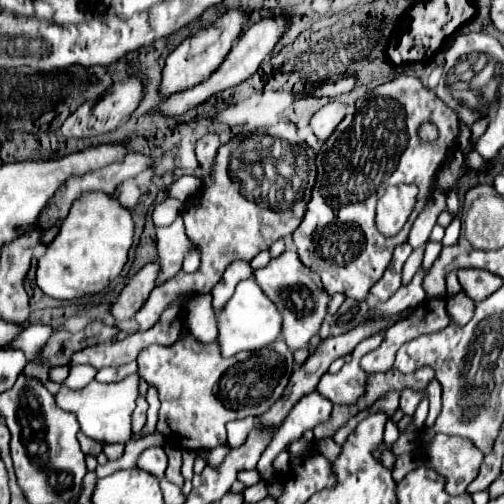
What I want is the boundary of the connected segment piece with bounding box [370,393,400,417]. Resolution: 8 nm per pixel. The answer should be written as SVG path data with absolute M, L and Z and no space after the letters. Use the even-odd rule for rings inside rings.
M386 393L386 397L382 397L382 401L376 401L370 407L370 411L384 411L392 417L398 409L398 399L400 399L400 393Z

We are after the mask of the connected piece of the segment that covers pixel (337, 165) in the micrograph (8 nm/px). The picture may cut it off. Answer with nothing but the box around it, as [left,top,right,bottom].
[294,75,460,301]

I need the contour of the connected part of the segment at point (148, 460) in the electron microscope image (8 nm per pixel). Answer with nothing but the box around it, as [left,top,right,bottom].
[136,447,168,477]

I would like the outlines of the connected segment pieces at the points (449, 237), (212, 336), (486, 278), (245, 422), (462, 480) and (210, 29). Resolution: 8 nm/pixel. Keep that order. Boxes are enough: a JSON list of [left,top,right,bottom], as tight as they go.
[[442,217,460,245],[184,295,218,343],[458,269,502,303],[226,417,252,449],[424,435,482,495],[160,9,246,103]]

